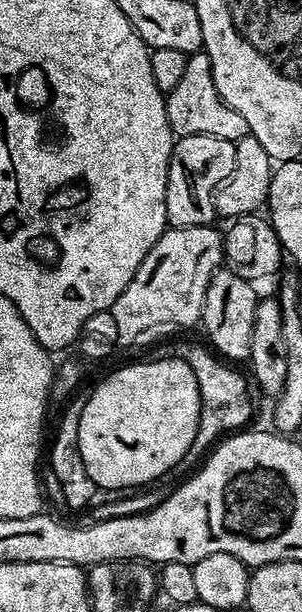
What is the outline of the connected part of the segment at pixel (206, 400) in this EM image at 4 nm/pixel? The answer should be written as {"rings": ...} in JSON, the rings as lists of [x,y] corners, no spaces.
{"rings":[[[177,340],[177,358],[181,358],[195,374],[195,384],[199,384],[201,411],[199,424],[195,432],[195,443],[198,447],[212,447],[218,440],[240,431],[250,425],[249,417],[253,414],[253,406],[249,403],[249,386],[245,378],[236,370],[236,365],[222,360],[208,345],[200,346],[197,342]]]}

